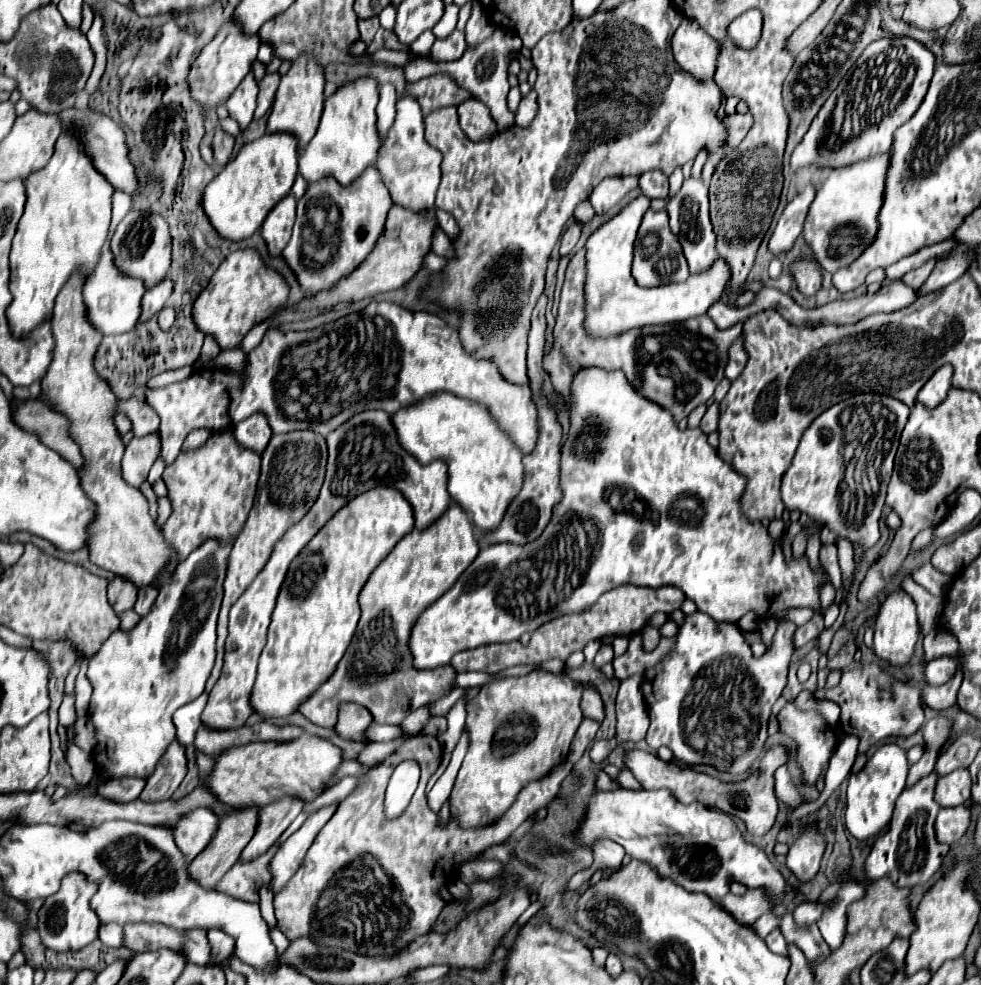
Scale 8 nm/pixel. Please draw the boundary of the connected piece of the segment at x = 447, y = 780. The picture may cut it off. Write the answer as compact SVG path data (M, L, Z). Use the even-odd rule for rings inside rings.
M463 731L463 735L461 735L461 739L459 739L459 743L457 743L457 747L455 747L455 751L453 751L453 755L451 755L451 761L449 761L445 773L437 779L435 787L433 787L433 789L429 791L429 795L427 795L427 803L429 803L431 811L435 811L435 813L437 813L437 811L443 807L443 803L449 799L449 793L451 793L453 785L455 785L457 771L459 771L459 767L461 767L461 761L463 761L463 757L465 757L467 749L469 749L469 739L467 739L467 737L469 737L467 731Z

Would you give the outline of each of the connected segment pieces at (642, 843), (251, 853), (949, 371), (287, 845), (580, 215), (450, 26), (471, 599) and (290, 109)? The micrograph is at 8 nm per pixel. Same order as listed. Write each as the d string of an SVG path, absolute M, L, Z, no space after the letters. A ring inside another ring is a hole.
M617 789L617 791L597 791L591 797L587 807L587 817L577 833L577 841L585 845L593 845L595 839L613 839L625 847L627 855L633 859L647 861L653 865L661 875L671 877L679 885L685 885L689 891L703 891L709 893L713 899L721 899L729 893L729 885L733 881L745 883L747 887L761 887L765 885L773 897L779 897L779 905L775 905L775 915L783 915L779 929L783 931L789 943L795 943L803 949L809 959L809 965L821 961L829 955L829 949L817 929L811 925L809 929L797 929L793 925L793 917L785 915L785 879L767 859L765 851L757 845L747 843L735 821L721 813L705 807L699 801L689 805L679 803L667 789L657 791L631 791L631 789Z
M273 801L269 805L259 807L255 835L243 849L239 861L253 861L253 857L265 853L301 811L301 801Z
M943 365L939 367L931 379L923 385L923 389L917 395L917 401L921 401L923 405L935 407L941 403L941 399L945 399L949 387L951 387L951 377L953 377L953 365Z
M327 805L321 807L319 811L315 811L277 851L277 855L271 861L271 891L273 895L279 893L285 883L293 877L293 873L299 869L307 849L311 847L313 839L317 837L317 833L321 831L321 827L331 819L331 815L335 813L337 805Z
M589 199L581 201L581 205L577 205L577 209L575 209L575 219L577 219L577 221L581 221L581 223L587 223L593 215L595 215L595 211L593 211L593 207L591 207Z
M447 5L445 7L445 15L439 19L439 23L433 27L433 33L437 39L449 37L455 31L457 25L457 15L459 15L459 7L457 5Z
M581 367L573 373L573 381L571 381L571 405L567 407L567 415L569 415L569 437L561 447L561 501L553 507L553 515L551 521L547 523L547 527L543 529L543 533L525 545L517 545L517 543L495 543L489 545L485 549L479 551L477 559L467 567L467 571L457 579L457 583L443 595L439 597L433 605L429 605L421 617L417 619L417 625L413 627L413 637L409 639L409 647L413 649L413 665L417 665L417 669L435 669L441 665L447 665L451 661L451 657L455 653L459 653L461 649L473 649L477 645L487 645L487 643L507 643L507 641L515 641L519 639L523 633L533 633L535 629L539 629L543 623L557 619L565 613L581 613L585 609L589 609L591 605L595 605L595 601L609 589L617 587L617 585L625 585L625 583L633 583L633 585L647 585L647 587L659 587L659 585L675 585L681 587L681 591L693 599L699 607L699 611L711 615L715 621L739 621L745 613L755 611L759 615L759 619L769 619L775 617L781 609L785 607L811 607L813 611L819 609L819 583L825 581L823 575L811 571L811 567L807 565L807 557L795 561L791 559L789 565L785 561L785 555L781 551L781 541L779 539L769 539L767 529L761 527L759 523L749 523L745 519L745 515L739 509L739 497L745 489L745 479L735 473L723 459L719 459L717 451L707 443L707 435L697 427L697 429L687 429L687 431L679 431L675 419L671 417L671 413L667 409L661 409L661 405L657 405L655 401L649 401L647 397L643 397L627 379L623 371L607 371L601 367ZM585 421L593 421L593 425L599 429L599 433L603 433L601 439L597 441L577 441L577 437L581 435ZM579 447L585 447L585 455L579 457ZM621 487L623 495L627 495L625 491L631 491L631 495L635 495L635 499L641 503L639 507L631 509L631 511L615 511L609 507L607 499L609 495ZM487 575L487 581L483 585L479 585L479 577Z
M311 55L295 59L291 69L281 77L281 85L277 89L275 103L273 103L269 119L267 119L267 133L287 131L287 133L295 135L299 141L299 153L303 153L319 127L319 117L323 111L323 99L325 99L323 87L325 87L323 69L315 63L315 59Z

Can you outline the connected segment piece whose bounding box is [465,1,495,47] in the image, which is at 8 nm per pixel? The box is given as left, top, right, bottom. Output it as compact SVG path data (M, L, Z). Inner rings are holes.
M477 1L475 7L473 7L473 13L467 21L467 27L465 27L465 35L467 35L467 45L469 47L477 47L479 43L483 43L485 39L491 37L495 25L489 21L489 17L485 15L481 3Z

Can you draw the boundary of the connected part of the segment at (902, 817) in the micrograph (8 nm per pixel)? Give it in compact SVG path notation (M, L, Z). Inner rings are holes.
M929 773L921 781L917 781L911 789L905 789L895 805L893 819L889 829L875 841L869 857L865 859L865 873L869 879L891 879L897 887L913 889L917 885L925 885L941 867L945 857L945 845L931 837L935 817L939 813L939 805L933 799L933 789L937 783L937 775Z

